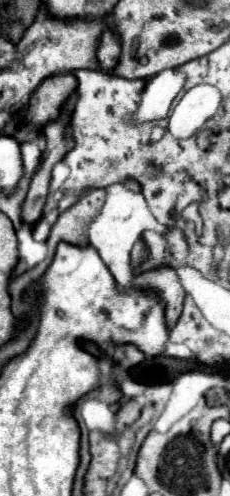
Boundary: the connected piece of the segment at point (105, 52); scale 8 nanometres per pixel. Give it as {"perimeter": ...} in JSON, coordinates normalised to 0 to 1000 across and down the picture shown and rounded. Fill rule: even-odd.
{"perimeter":[[[457,63],[457,71],[439,75],[439,87],[422,95],[422,119],[430,119],[439,135],[457,143],[483,143],[491,127],[509,127],[517,107],[526,107],[526,95],[517,95],[509,71],[483,67],[483,63]]]}

